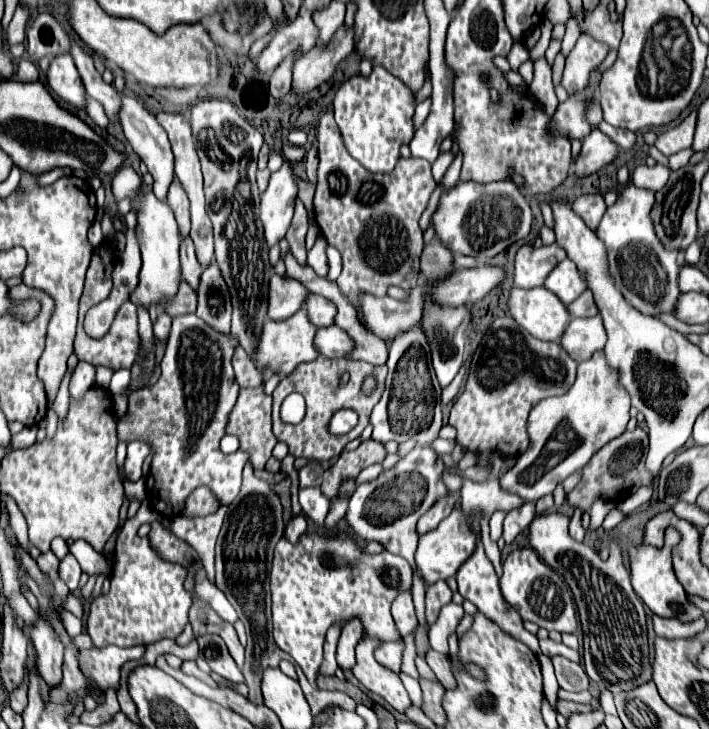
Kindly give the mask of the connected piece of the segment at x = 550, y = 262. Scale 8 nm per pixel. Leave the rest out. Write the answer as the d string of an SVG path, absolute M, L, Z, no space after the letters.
M524 244L514 262L514 286L518 288L538 288L544 286L548 274L566 260L566 252L558 244L534 248L532 244Z

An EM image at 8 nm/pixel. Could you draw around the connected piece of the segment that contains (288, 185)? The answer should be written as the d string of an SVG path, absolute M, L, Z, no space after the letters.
M284 164L278 172L272 174L260 204L260 220L264 224L264 236L268 246L274 246L278 244L280 238L284 238L294 214L296 198L298 198L296 174L292 166Z

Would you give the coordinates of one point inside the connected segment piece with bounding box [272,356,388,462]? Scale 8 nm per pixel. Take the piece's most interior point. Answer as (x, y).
(318, 382)

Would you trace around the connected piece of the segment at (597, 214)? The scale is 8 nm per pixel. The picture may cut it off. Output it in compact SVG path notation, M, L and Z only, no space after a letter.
M584 194L574 200L572 208L576 208L576 214L580 214L584 218L584 222L588 224L588 228L594 230L604 216L606 204L600 194Z

